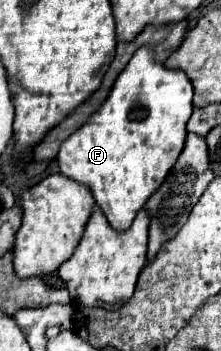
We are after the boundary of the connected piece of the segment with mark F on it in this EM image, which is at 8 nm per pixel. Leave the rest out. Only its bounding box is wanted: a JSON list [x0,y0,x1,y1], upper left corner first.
[57,47,193,231]

